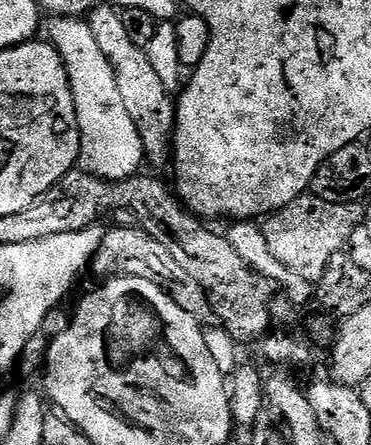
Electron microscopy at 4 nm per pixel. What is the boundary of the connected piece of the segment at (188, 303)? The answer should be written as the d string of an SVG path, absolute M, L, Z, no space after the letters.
M112 226L110 228L109 232L105 231L101 235L100 242L96 246L96 252L92 255L90 272L100 276L99 278L114 276L146 278L146 282L154 282L154 286L158 286L167 296L174 298L174 302L178 302L178 306L182 306L182 310L186 310L186 314L190 314L190 318L194 318L201 326L212 326L217 323L214 310L202 286L198 286L198 282L194 282L194 278L190 278L190 274L182 270L178 258L170 254L170 250L166 250L166 246L158 242L158 238L150 238L150 234L146 234L142 226L137 228Z

